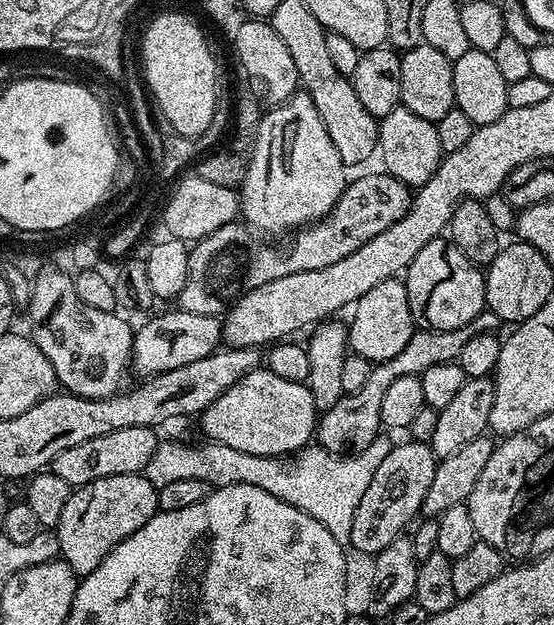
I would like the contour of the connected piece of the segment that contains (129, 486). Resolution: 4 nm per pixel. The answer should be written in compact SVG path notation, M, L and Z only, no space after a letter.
M143 473L126 476L102 476L85 486L77 486L72 491L54 533L60 545L59 557L68 563L77 576L94 572L98 564L118 543L126 540L146 520L150 520L160 510L158 489Z

